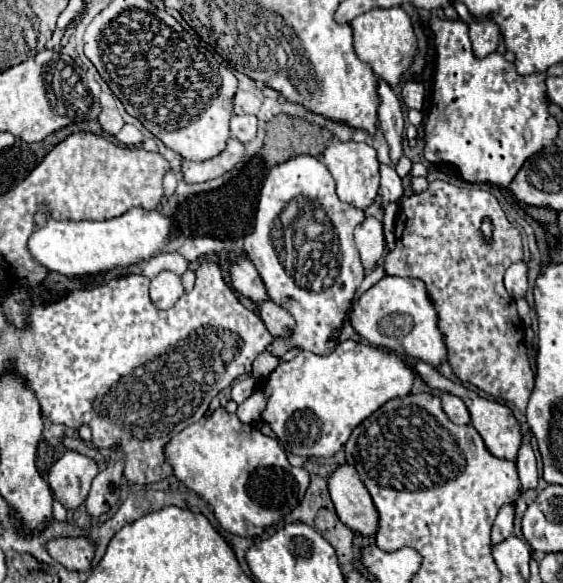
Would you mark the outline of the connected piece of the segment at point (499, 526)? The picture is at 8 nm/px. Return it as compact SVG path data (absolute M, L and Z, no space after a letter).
M507 503L499 509L497 519L493 523L493 531L491 531L491 543L493 545L497 545L513 535L513 521L515 521L515 505Z

